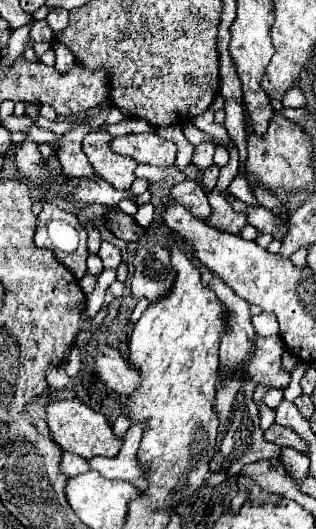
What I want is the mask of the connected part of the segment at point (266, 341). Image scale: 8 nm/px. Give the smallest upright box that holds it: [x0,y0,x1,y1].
[240,335,290,389]

